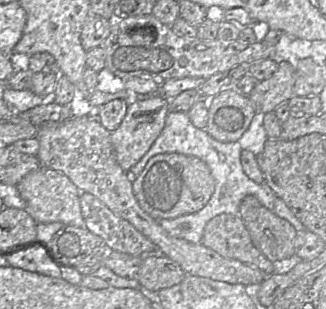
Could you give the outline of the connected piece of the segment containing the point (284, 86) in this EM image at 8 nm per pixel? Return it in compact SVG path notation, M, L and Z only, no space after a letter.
M281 62L270 78L258 81L248 95L256 112L266 114L273 112L283 102L293 96L296 79L295 62Z

